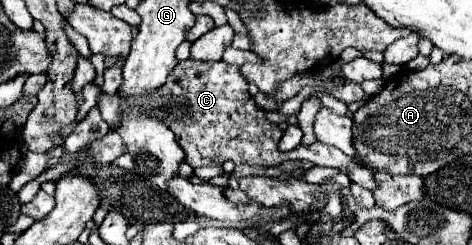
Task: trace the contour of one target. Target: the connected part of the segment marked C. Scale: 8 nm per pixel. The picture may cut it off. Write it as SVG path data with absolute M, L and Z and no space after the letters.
M180 61L178 67L174 67L174 71L170 73L170 79L166 79L166 87L162 87L158 95L154 95L154 111L158 111L164 123L174 131L178 145L186 153L186 163L194 169L206 165L222 165L224 161L232 161L234 165L248 163L274 167L290 159L302 159L322 167L344 167L348 169L352 183L358 183L370 191L378 187L370 169L356 165L346 153L332 145L322 145L320 141L316 141L306 147L300 145L290 153L280 153L278 143L283 130L278 124L270 123L264 111L254 103L252 95L248 93L248 81L236 65L228 65L224 61Z

